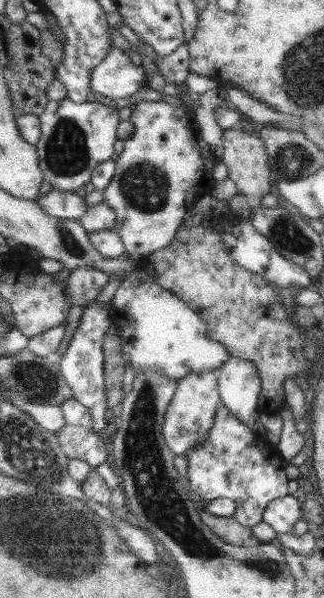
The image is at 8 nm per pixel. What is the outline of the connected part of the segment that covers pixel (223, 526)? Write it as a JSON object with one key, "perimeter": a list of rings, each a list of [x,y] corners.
{"perimeter":[[[201,508],[200,519],[202,523],[210,528],[222,541],[230,545],[239,545],[244,547],[256,547],[260,541],[253,536],[251,528],[244,527],[233,516],[216,517],[216,515],[206,512]]]}

